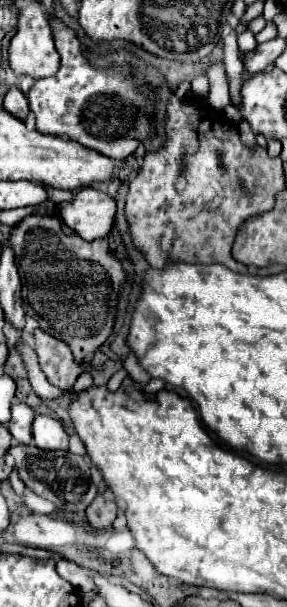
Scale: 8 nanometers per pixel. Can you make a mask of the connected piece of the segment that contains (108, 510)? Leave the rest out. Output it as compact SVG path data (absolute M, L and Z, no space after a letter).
M97 495L95 501L91 503L91 507L87 507L87 523L99 531L109 529L115 515L117 515L117 505L107 503L105 499L101 499L101 495Z

